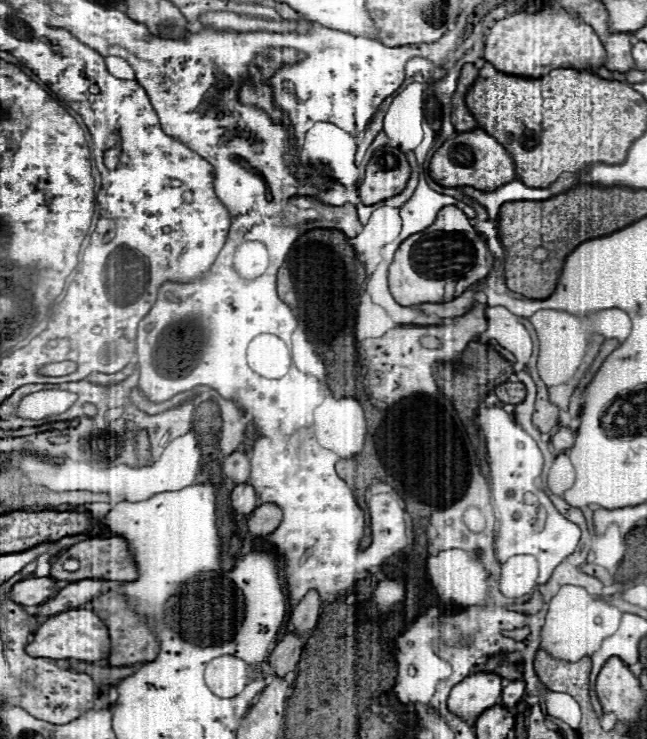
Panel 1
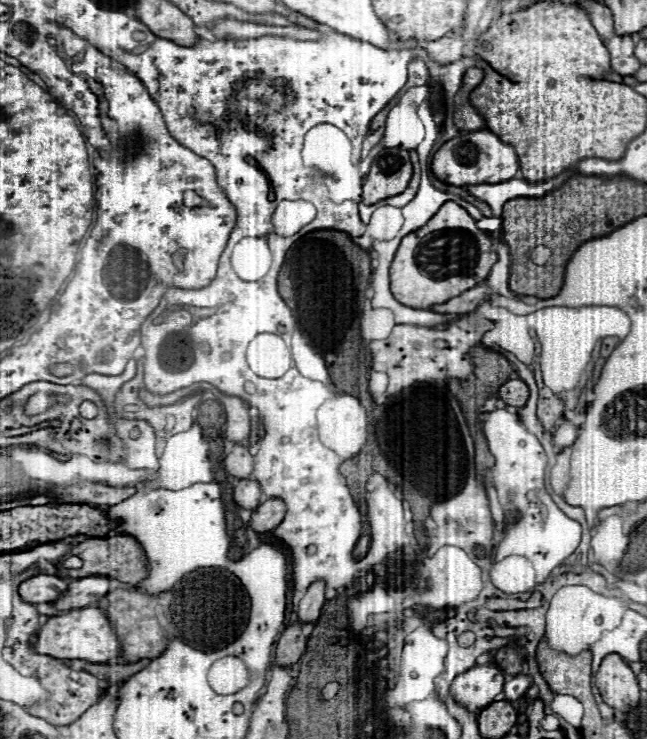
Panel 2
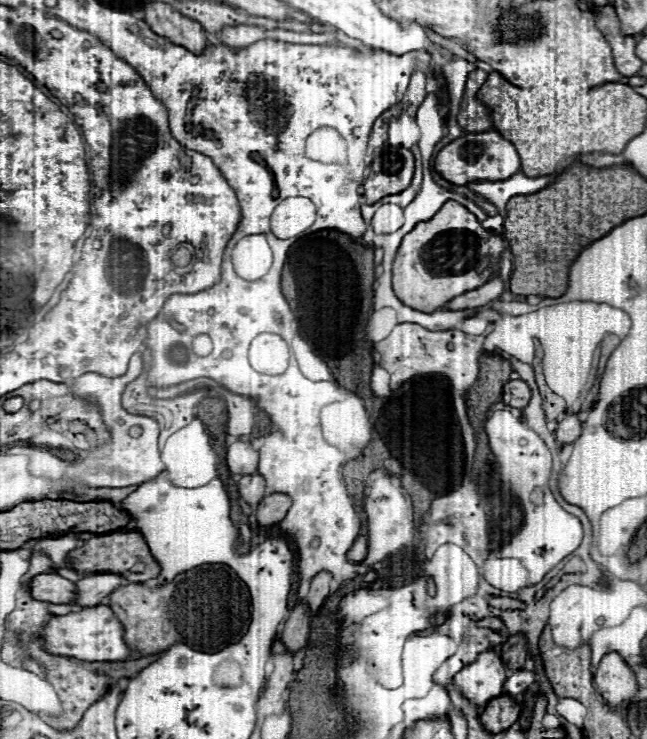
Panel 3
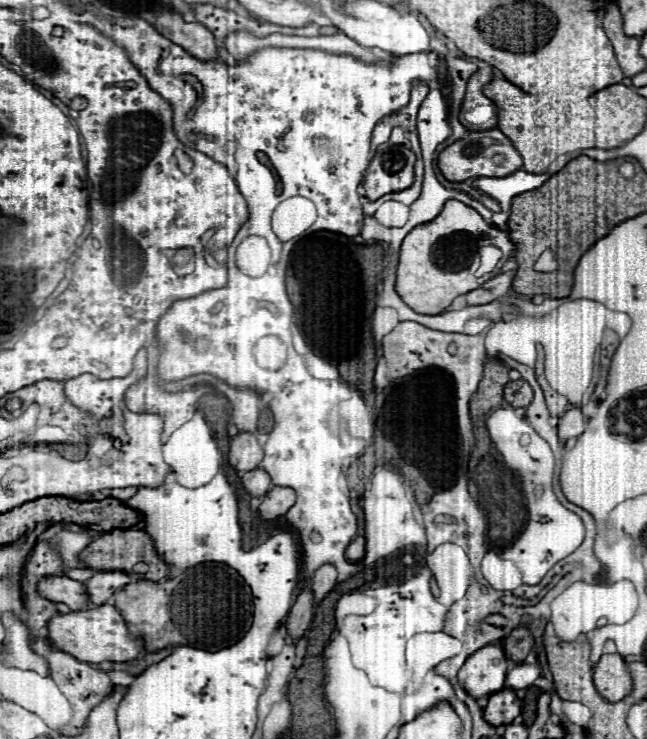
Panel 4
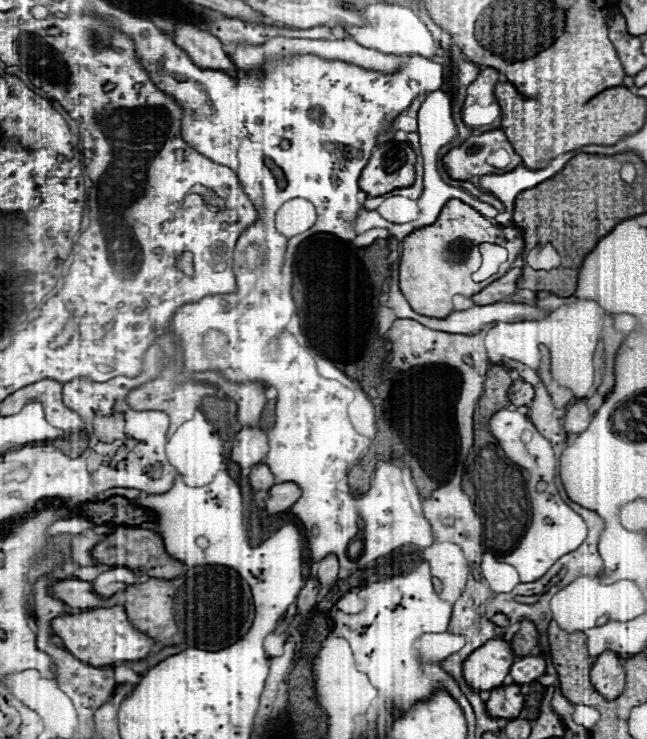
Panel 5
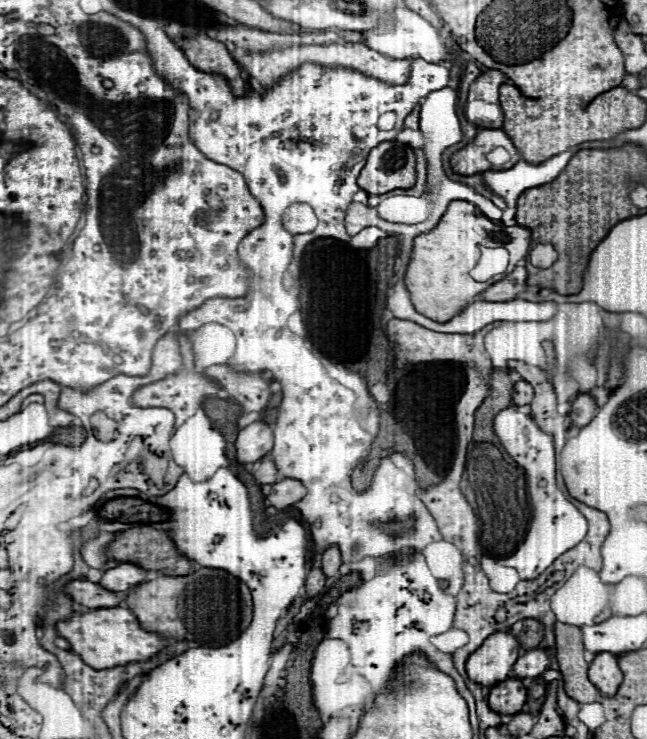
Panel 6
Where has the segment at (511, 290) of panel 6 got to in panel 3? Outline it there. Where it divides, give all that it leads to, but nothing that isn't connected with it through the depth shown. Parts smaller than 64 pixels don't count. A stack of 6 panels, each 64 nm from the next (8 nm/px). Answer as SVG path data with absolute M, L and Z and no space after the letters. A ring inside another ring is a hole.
M492 278L490 282L486 282L484 286L470 290L462 296L456 296L450 304L446 304L442 310L468 310L468 308L480 308L490 304L492 300L500 298L504 292L504 280L502 278Z

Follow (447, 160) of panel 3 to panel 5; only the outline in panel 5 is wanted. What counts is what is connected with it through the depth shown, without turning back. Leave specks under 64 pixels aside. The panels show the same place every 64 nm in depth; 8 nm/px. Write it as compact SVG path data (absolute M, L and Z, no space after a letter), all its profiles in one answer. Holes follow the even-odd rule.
M490 130L490 132L470 136L464 144L460 144L458 148L452 148L444 156L444 166L448 174L456 180L468 180L472 176L484 176L484 174L502 174L502 172L514 170L520 164L522 164L522 158L514 152L512 144L506 140L502 130ZM498 148L508 150L512 158L512 162L502 170L486 162L486 158Z

